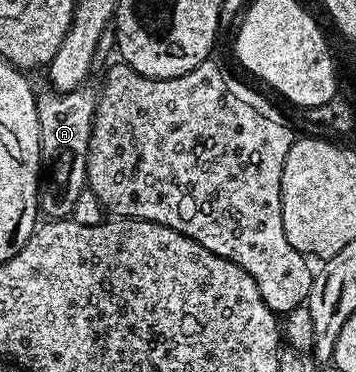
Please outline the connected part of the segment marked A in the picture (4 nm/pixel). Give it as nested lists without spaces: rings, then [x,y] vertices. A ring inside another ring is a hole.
[[[45,89],[38,90],[35,95],[35,109],[39,113],[41,150],[37,206],[46,220],[70,218],[79,193],[87,190],[87,157],[98,96],[85,90],[59,92]]]

